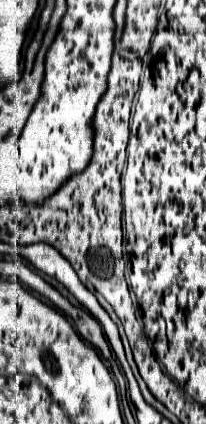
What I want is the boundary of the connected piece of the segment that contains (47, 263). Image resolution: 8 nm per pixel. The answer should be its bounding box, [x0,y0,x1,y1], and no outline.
[18,243,122,343]

